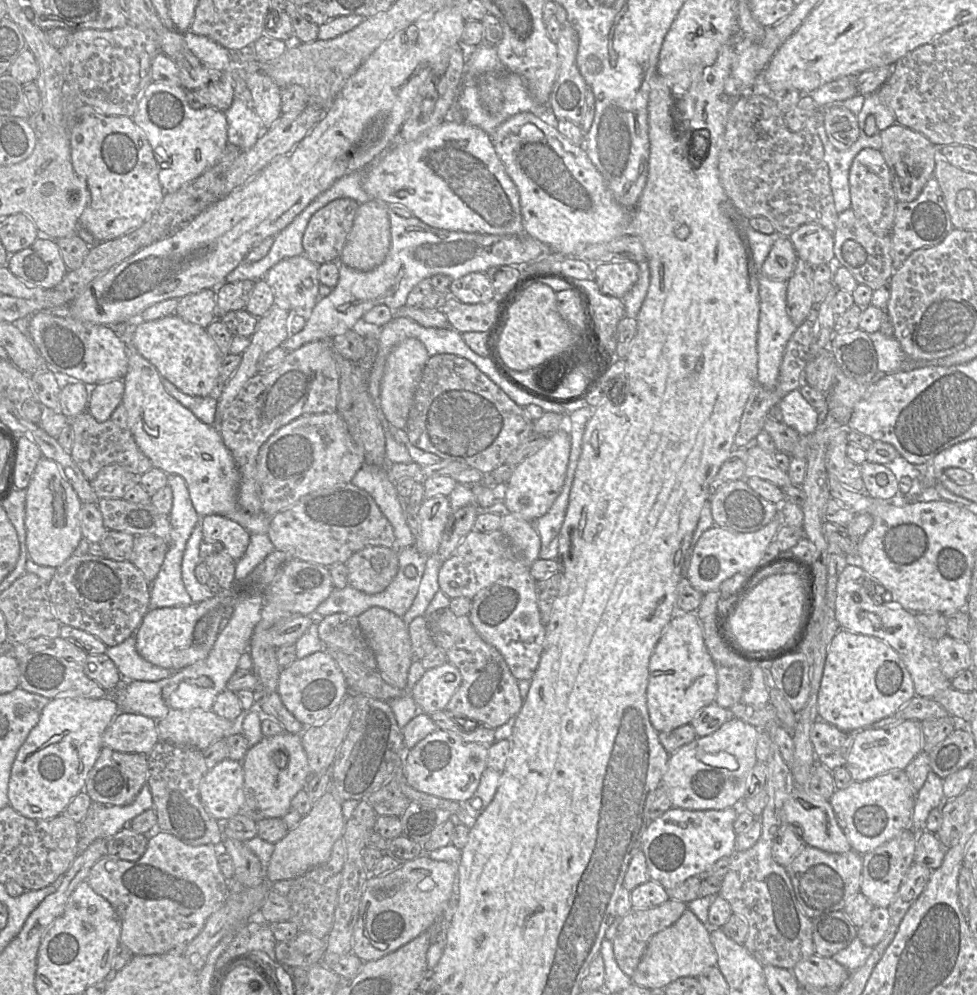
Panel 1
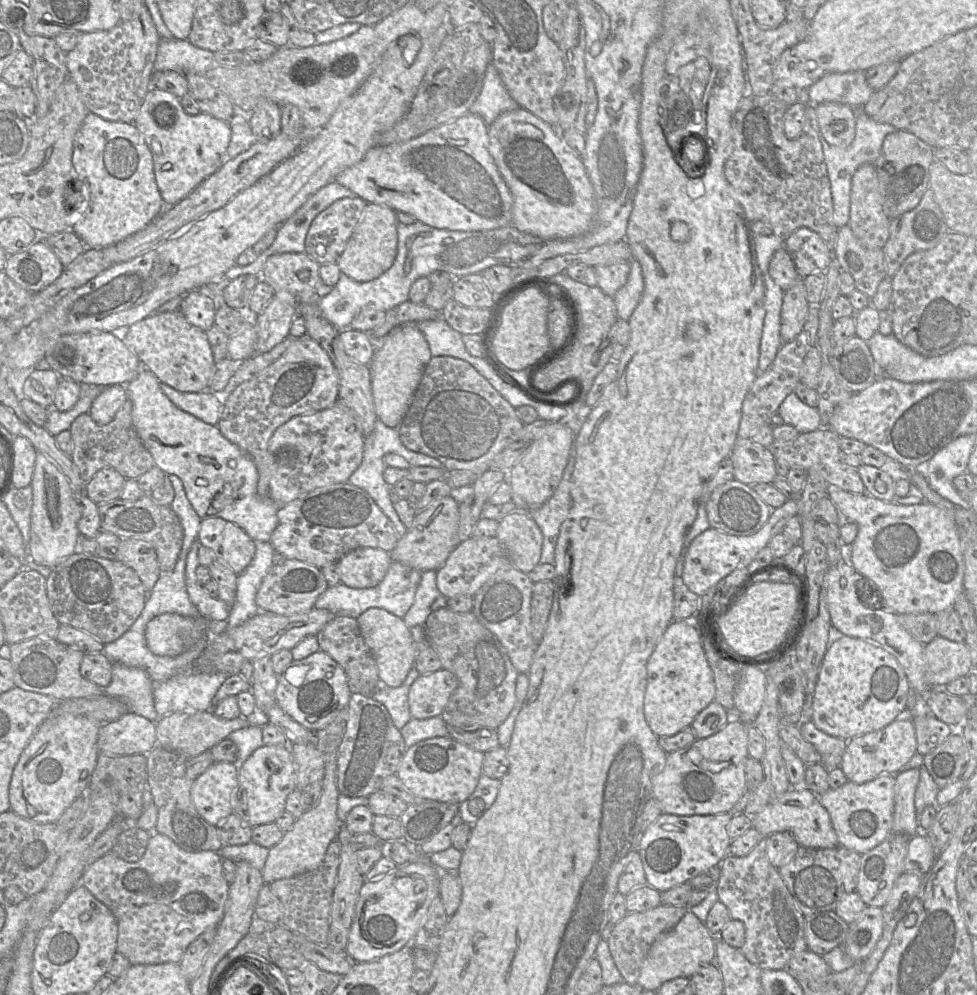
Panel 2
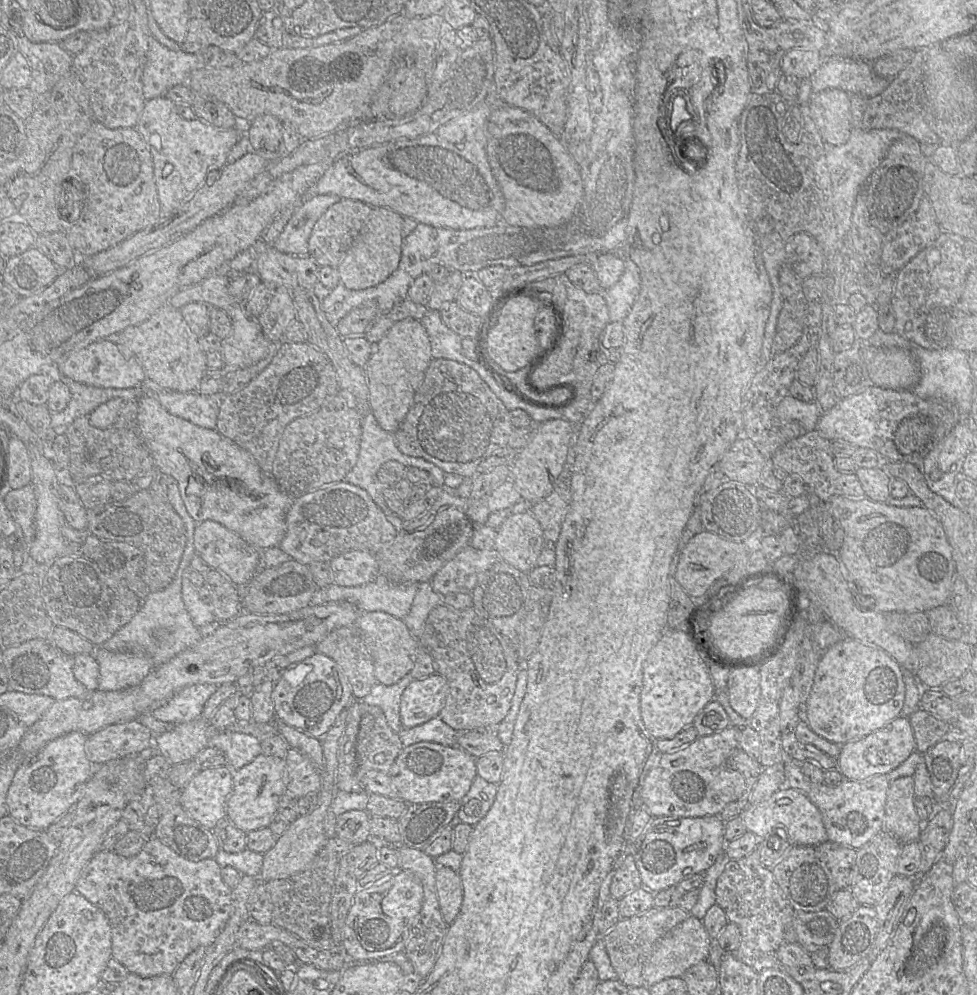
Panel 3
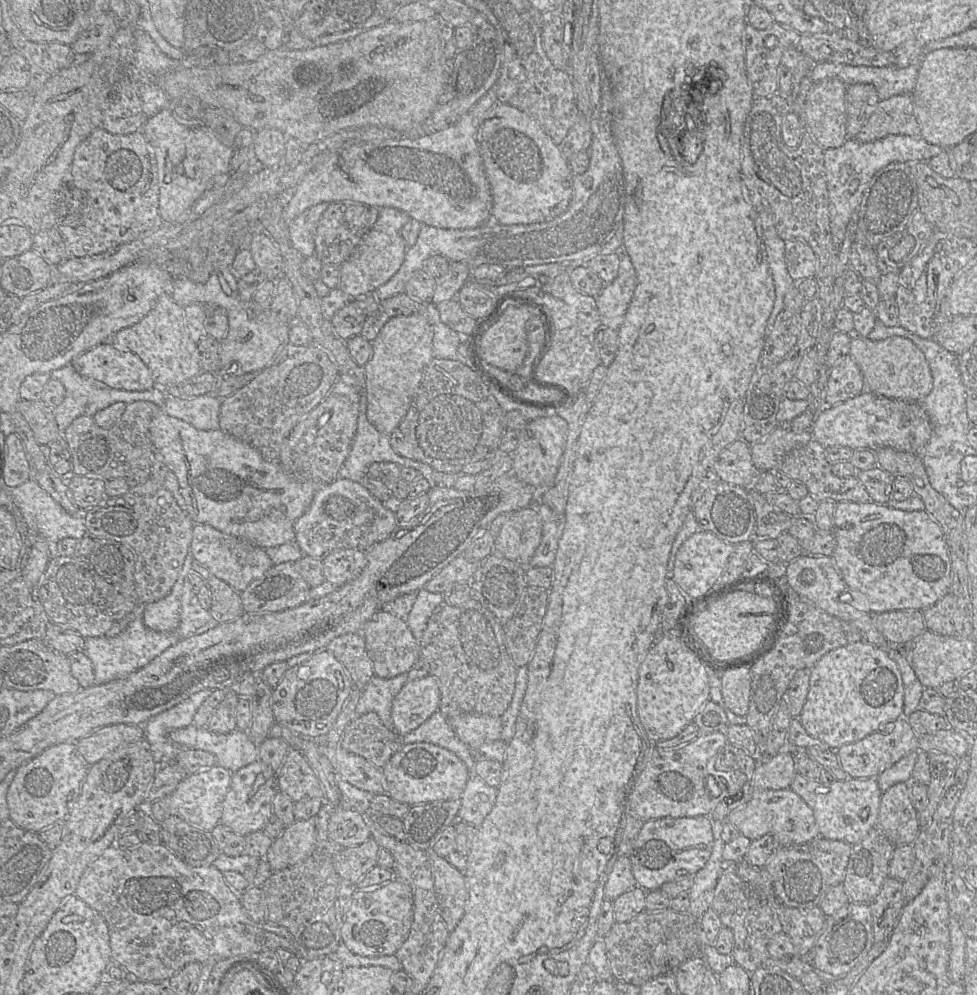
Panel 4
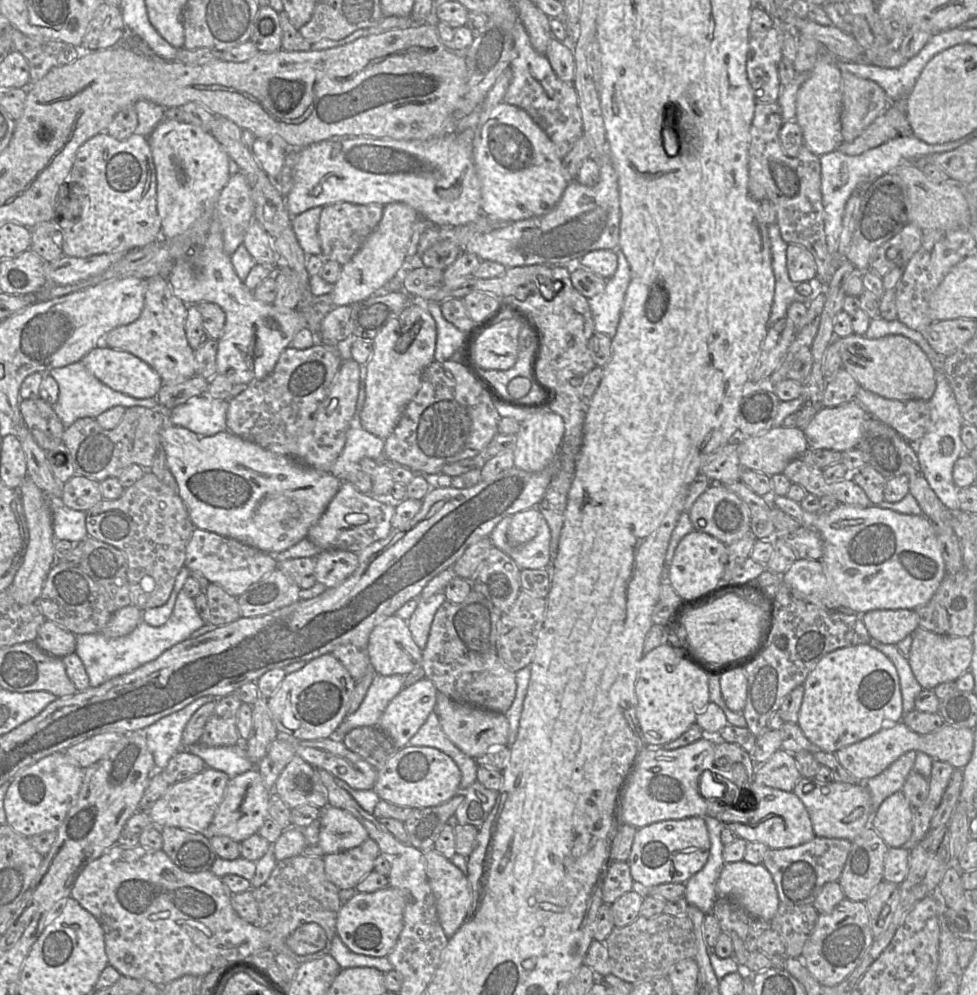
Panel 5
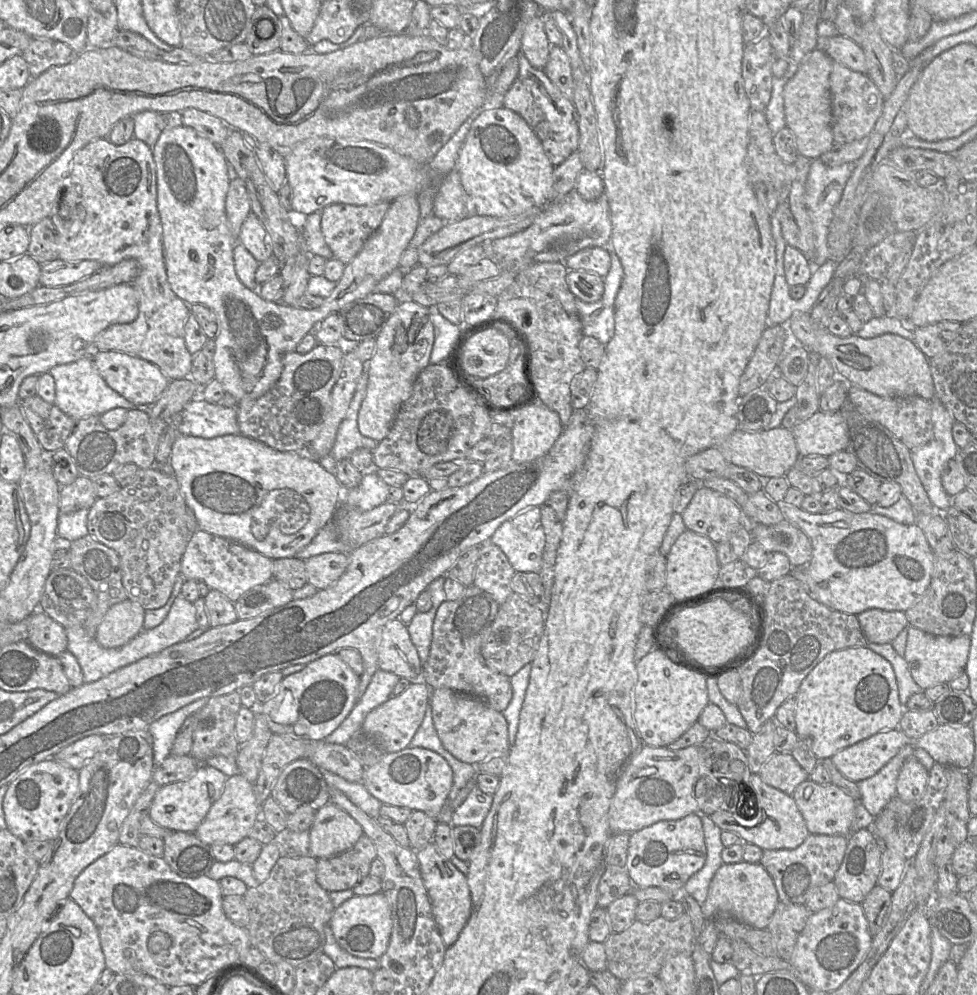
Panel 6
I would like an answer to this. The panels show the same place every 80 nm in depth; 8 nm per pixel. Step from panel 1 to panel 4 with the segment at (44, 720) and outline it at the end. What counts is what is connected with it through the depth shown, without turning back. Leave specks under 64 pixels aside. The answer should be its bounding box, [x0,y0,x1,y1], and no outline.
[7,742,89,833]

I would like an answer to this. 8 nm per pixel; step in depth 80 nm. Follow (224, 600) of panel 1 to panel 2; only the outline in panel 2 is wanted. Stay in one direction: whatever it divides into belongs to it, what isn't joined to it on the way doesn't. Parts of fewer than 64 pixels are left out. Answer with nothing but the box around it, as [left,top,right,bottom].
[146,615,209,656]

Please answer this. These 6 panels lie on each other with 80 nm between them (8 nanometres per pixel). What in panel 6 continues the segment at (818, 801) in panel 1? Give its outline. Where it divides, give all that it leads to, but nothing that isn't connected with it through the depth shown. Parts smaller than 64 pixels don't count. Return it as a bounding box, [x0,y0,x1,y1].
[709,774,810,850]

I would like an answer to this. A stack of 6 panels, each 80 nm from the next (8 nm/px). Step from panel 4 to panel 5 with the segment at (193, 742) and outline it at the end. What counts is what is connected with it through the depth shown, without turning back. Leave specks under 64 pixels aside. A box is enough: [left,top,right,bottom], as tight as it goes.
[182,741,257,778]

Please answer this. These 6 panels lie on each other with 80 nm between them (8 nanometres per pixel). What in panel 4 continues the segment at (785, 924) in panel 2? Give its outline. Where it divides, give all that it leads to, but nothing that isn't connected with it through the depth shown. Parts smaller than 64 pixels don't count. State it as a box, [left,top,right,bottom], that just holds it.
[711,862,785,974]

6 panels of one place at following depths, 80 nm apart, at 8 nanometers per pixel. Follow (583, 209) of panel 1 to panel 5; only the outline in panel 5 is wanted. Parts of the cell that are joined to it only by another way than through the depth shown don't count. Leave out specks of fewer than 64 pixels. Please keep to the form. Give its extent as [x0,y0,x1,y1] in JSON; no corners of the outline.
[473,102,570,223]

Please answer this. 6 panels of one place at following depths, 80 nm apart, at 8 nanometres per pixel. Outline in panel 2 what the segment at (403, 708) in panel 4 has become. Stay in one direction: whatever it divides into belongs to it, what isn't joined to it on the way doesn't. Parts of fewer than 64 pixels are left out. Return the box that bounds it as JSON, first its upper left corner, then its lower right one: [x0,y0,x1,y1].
[409,668,458,719]

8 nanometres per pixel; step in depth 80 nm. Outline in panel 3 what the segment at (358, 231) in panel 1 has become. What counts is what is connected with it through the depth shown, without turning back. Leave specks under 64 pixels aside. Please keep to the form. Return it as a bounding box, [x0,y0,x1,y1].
[338,208,403,290]

